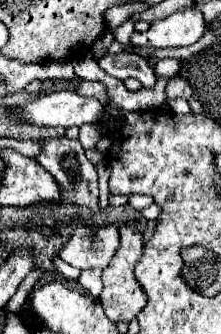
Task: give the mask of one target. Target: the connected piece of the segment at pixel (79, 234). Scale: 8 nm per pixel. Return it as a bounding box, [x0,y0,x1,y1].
[60,225,120,269]

